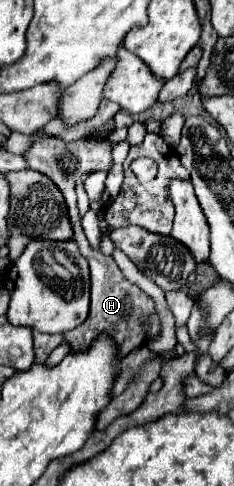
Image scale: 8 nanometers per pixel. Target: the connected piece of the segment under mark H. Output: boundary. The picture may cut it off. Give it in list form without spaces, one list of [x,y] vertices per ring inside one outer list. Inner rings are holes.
[[[73,220],[73,228],[75,228],[75,240],[81,248],[81,254],[87,256],[91,268],[91,312],[81,326],[65,334],[65,340],[71,342],[73,350],[85,350],[89,348],[91,340],[101,332],[113,332],[113,336],[117,336],[117,342],[121,344],[121,356],[127,356],[133,348],[141,346],[141,340],[145,340],[145,332],[141,332],[141,316],[145,316],[145,312],[153,312],[155,304],[141,288],[137,288],[123,276],[123,272],[119,270],[119,266],[111,256],[93,252],[89,248],[89,242],[85,240],[79,220]]]

